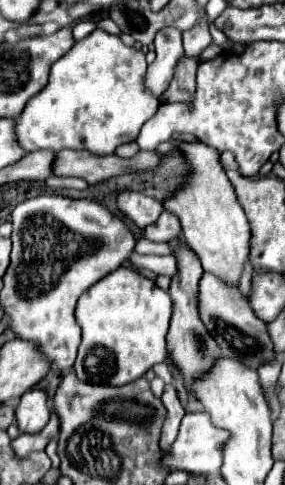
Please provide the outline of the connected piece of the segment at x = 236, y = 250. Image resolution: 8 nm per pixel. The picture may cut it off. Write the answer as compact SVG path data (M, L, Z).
M176 141L176 149L188 163L188 175L184 177L182 187L164 201L164 209L180 219L184 241L198 255L204 271L218 275L228 285L238 285L250 249L250 227L244 209L236 201L234 189L220 165L220 153L200 141Z

